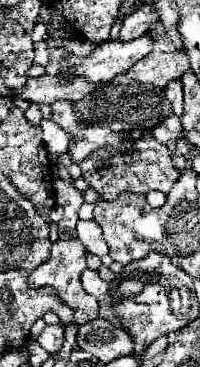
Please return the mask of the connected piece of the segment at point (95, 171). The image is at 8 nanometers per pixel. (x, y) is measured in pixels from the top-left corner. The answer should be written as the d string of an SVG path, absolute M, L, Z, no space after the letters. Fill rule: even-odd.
M142 135L136 143L134 143L134 153L132 155L110 155L104 153L100 157L90 155L88 159L84 159L80 163L82 177L90 183L90 187L94 187L102 199L114 199L116 195L120 195L122 191L130 191L130 193L148 193L148 191L162 191L162 193L170 193L174 181L178 179L178 171L172 167L172 159L170 159L170 151L166 145L158 143L152 135ZM102 161L106 167L96 167L96 163Z

